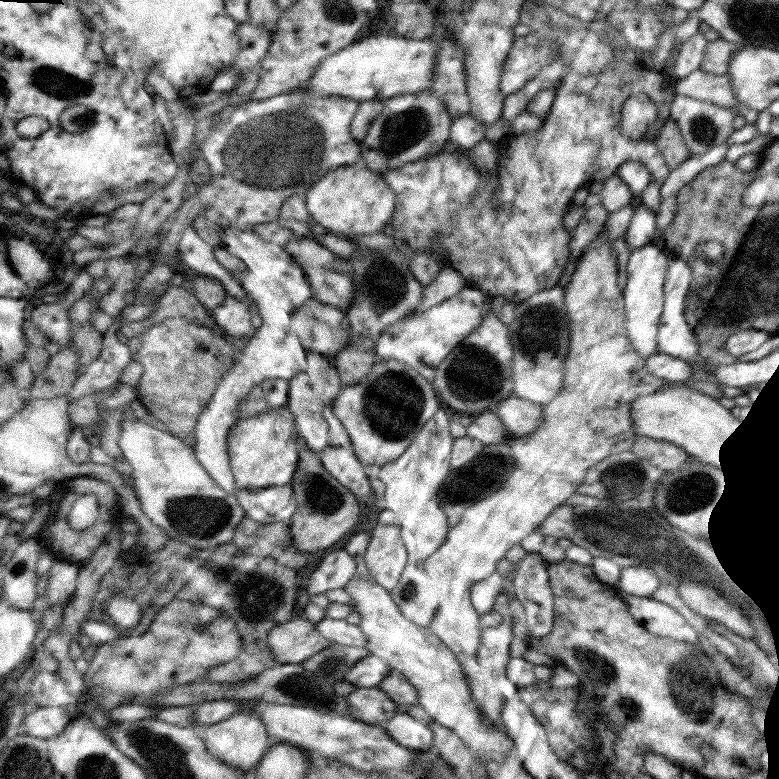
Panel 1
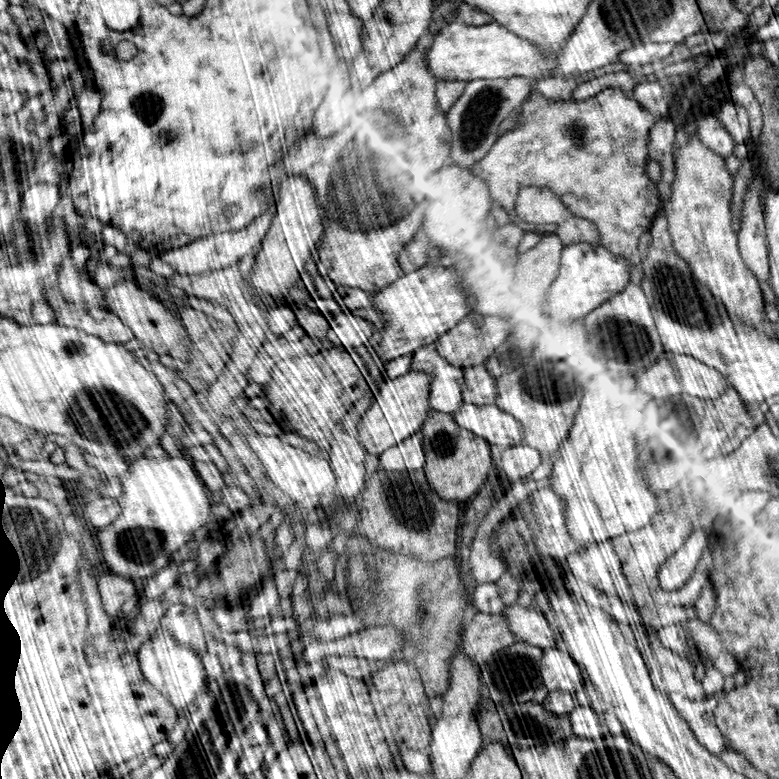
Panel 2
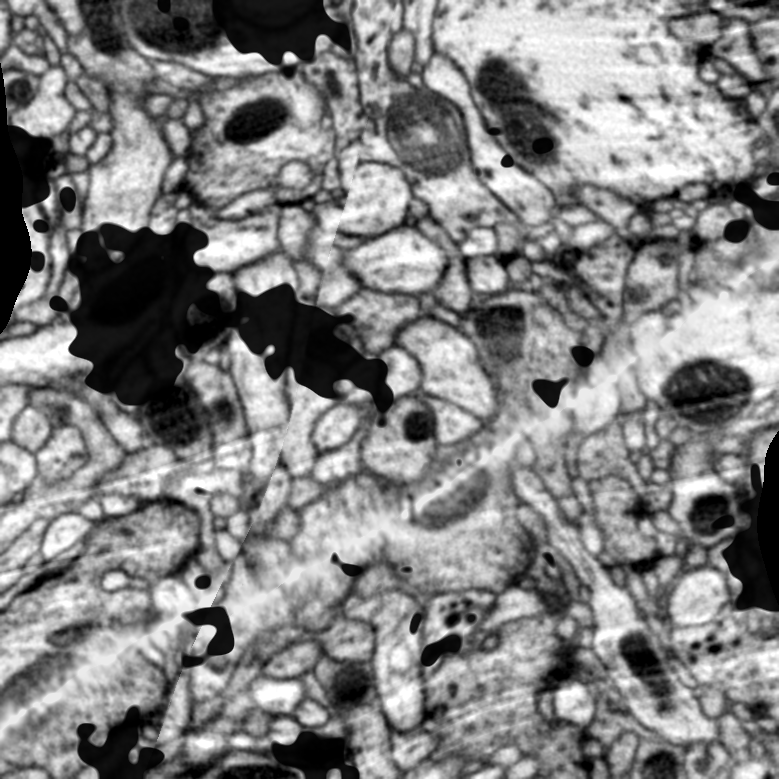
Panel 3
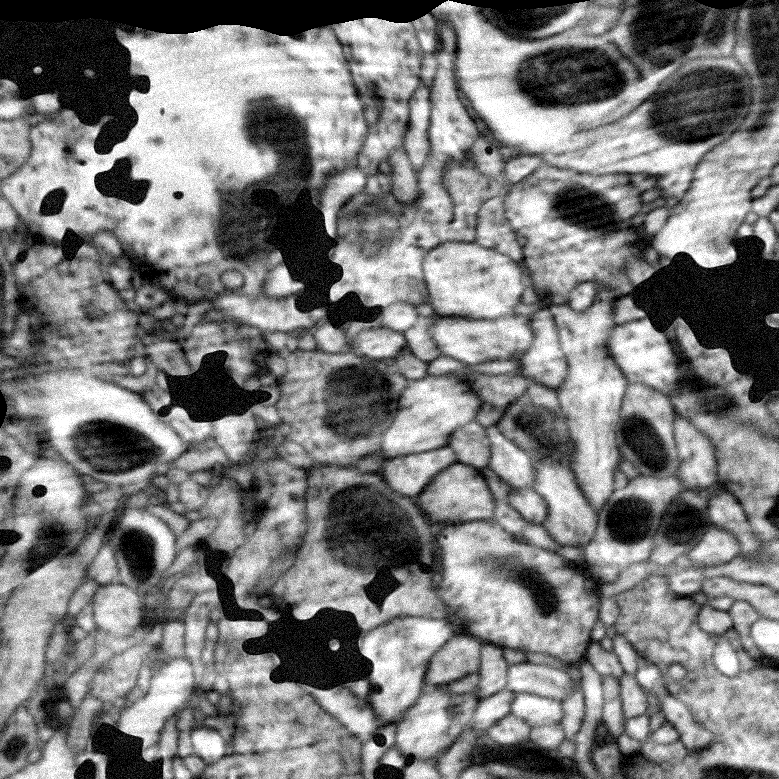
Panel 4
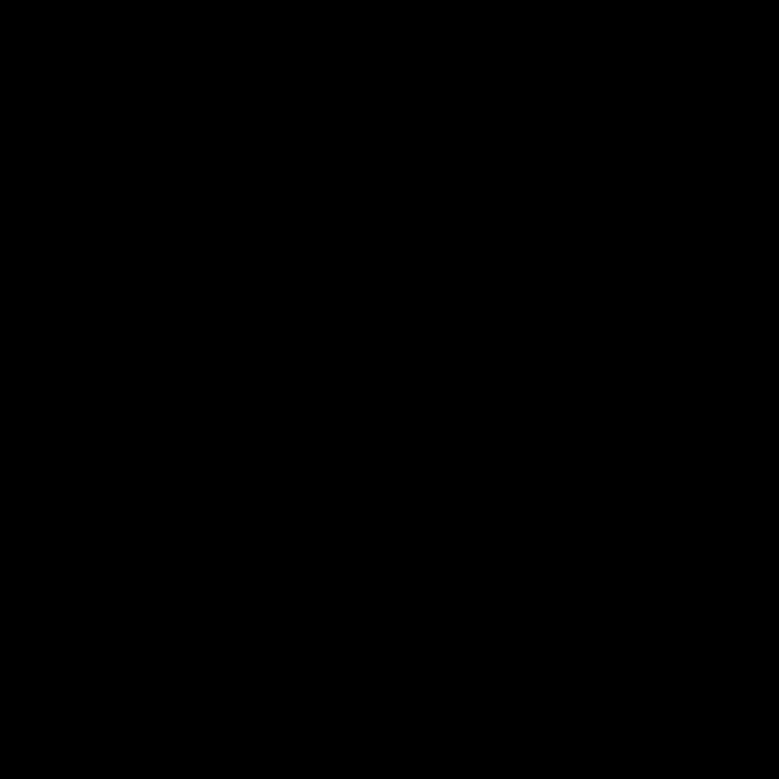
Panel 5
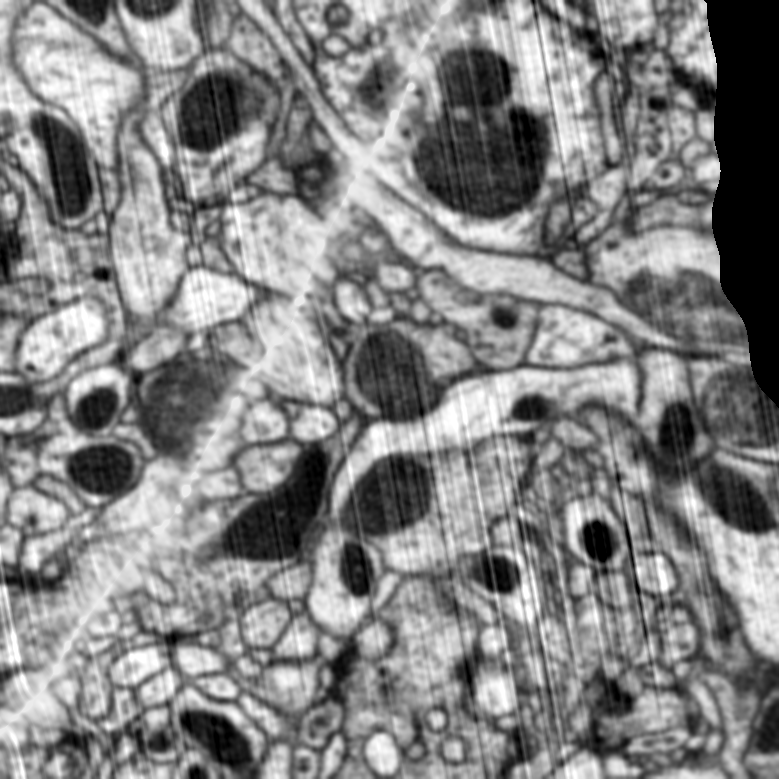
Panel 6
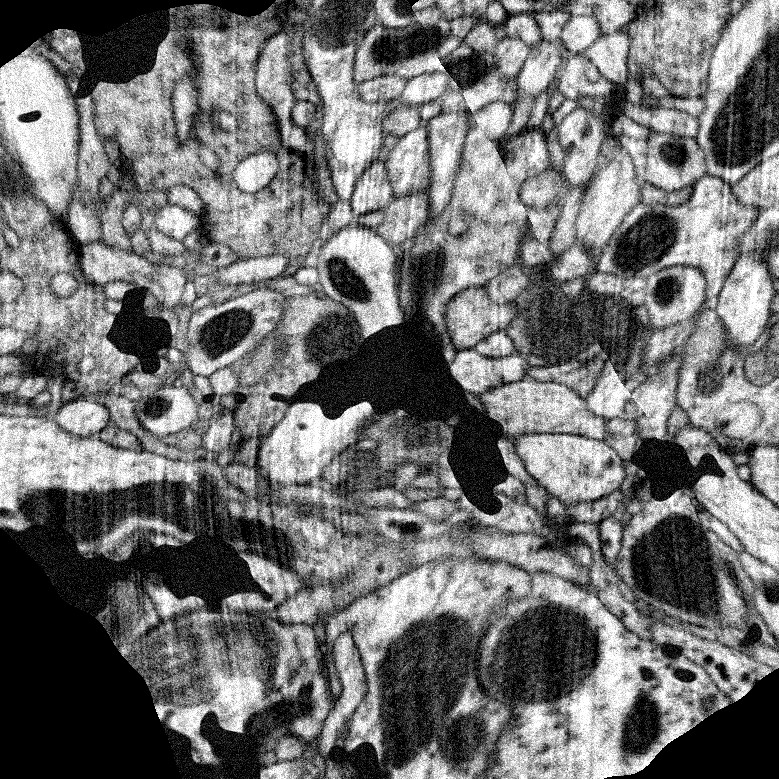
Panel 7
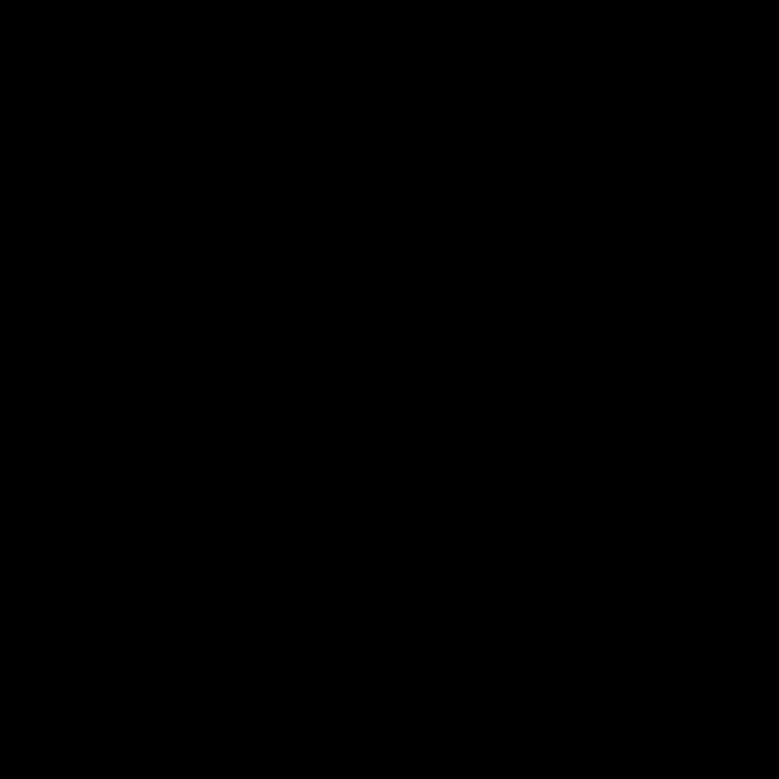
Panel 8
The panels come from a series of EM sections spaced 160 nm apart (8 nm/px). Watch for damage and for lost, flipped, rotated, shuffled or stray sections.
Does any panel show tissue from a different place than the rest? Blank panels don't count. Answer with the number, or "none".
none

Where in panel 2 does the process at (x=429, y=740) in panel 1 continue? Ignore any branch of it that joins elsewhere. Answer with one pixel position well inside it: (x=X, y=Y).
(x=587, y=723)

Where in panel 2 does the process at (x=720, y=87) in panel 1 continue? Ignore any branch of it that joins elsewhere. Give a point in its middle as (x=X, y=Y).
(x=778, y=28)

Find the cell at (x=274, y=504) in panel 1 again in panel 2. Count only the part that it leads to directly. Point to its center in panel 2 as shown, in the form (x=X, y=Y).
(x=411, y=454)

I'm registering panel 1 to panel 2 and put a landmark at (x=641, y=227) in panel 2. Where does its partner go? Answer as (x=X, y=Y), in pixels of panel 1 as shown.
(x=534, y=284)

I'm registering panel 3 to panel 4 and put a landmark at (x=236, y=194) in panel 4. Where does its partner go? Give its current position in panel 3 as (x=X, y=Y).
(x=554, y=128)

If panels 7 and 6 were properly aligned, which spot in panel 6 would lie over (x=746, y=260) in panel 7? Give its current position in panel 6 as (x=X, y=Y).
(x=12, y=405)

